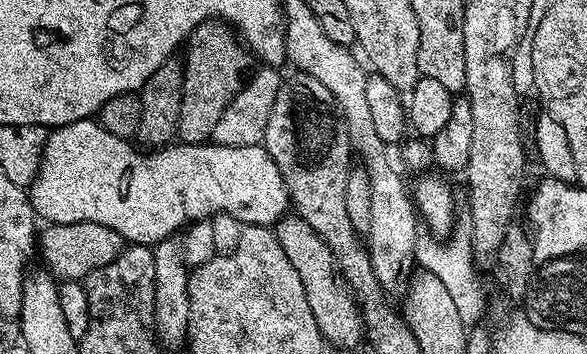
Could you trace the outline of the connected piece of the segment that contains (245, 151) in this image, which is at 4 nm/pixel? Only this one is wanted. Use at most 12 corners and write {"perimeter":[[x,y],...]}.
{"perimeter":[[92,118],[55,127],[37,219],[155,247],[229,214],[289,213],[263,145],[135,150]]}

